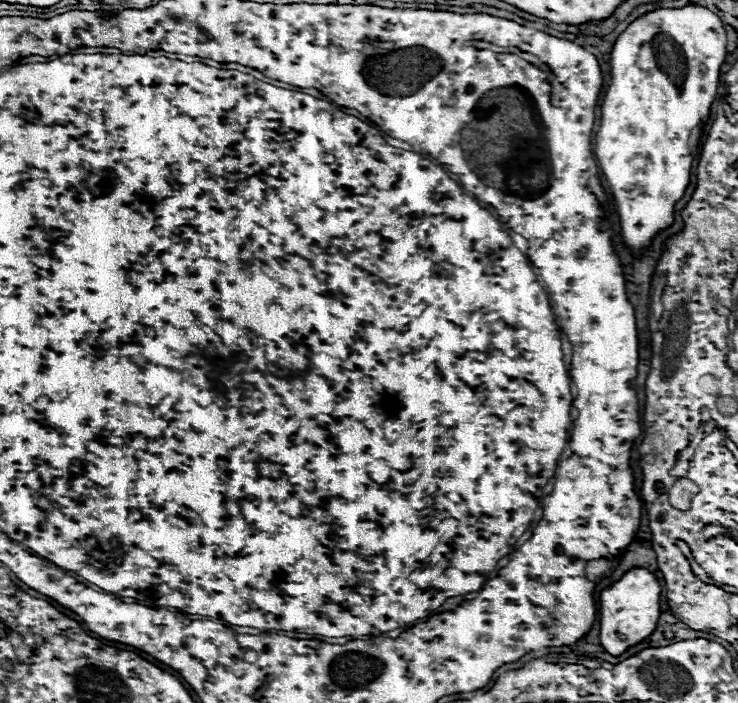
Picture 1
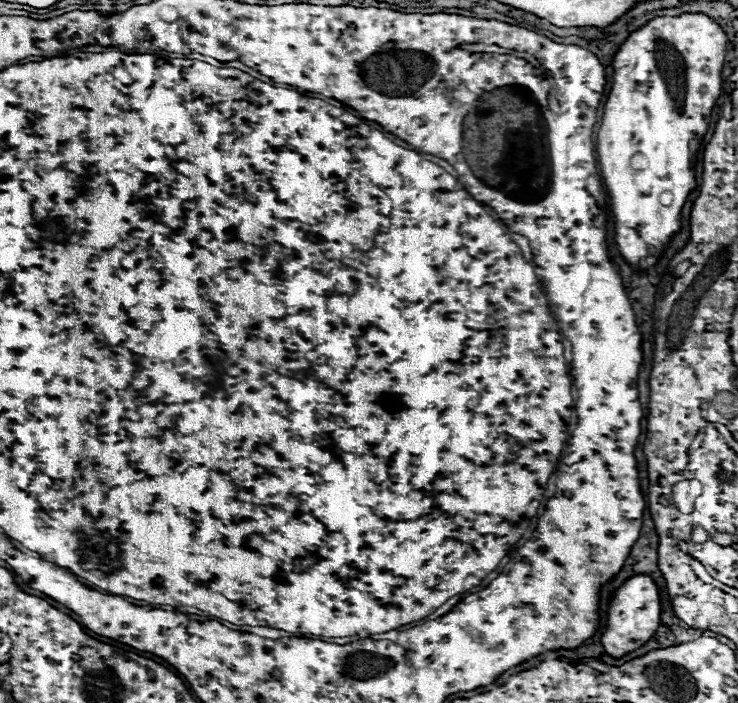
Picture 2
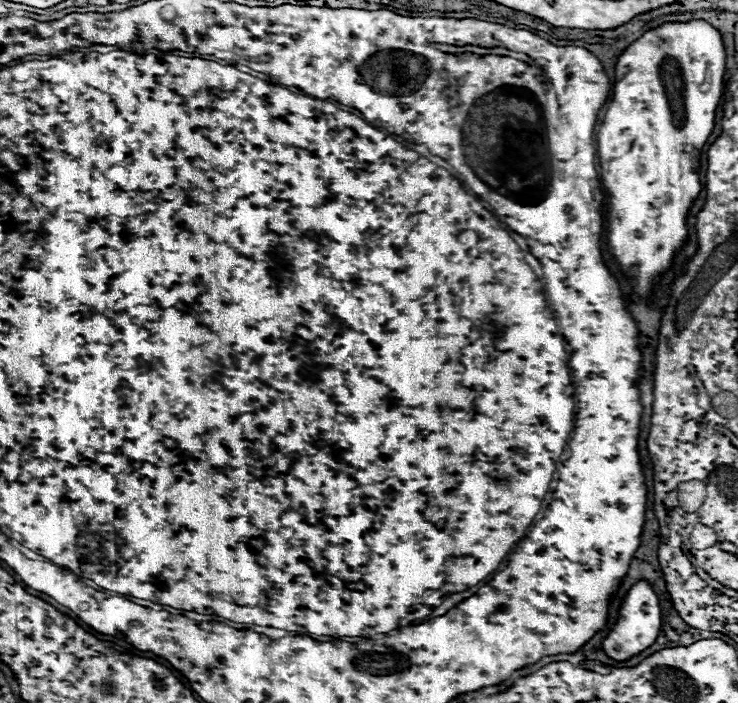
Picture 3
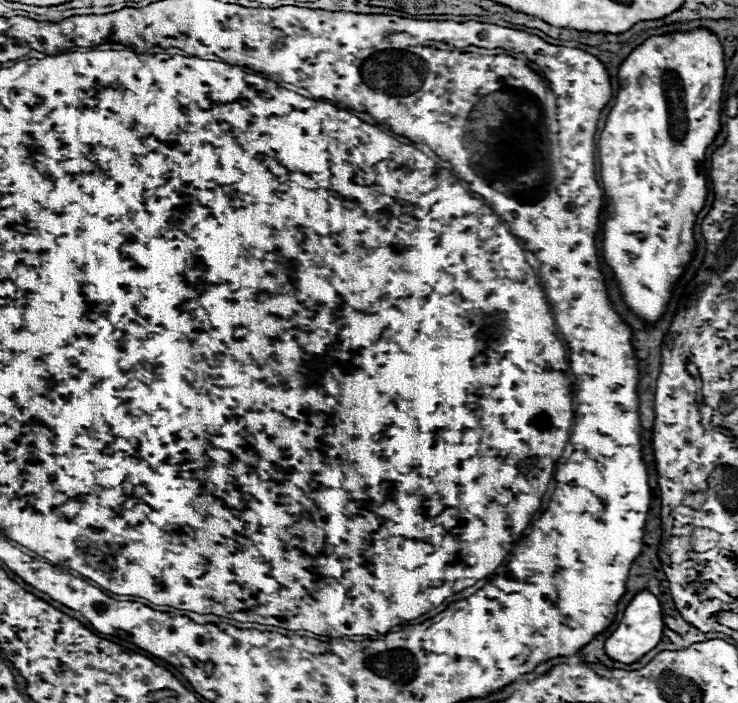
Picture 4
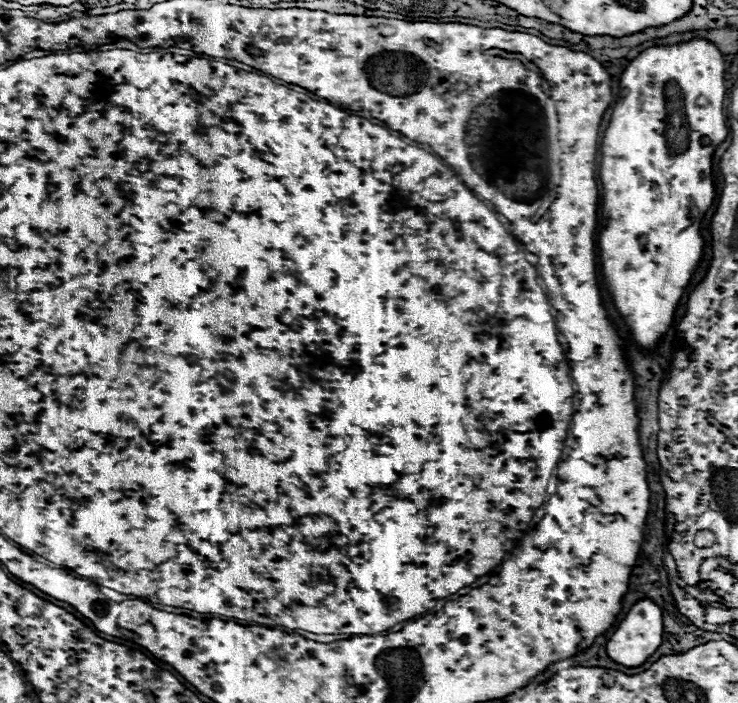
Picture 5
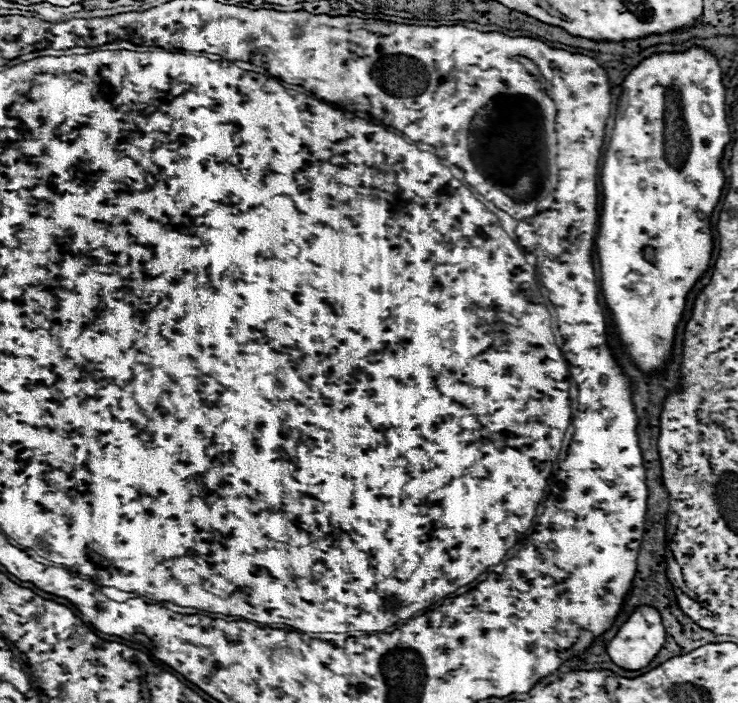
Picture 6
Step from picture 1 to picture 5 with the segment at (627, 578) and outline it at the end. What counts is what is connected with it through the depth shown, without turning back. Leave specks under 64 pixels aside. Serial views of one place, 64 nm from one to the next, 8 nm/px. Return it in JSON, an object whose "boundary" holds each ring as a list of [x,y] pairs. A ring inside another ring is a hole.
{"boundary":[[[640,600],[640,602],[636,602],[632,606],[628,616],[620,622],[616,632],[608,640],[606,652],[614,662],[618,662],[618,664],[622,664],[626,668],[636,668],[636,666],[644,664],[658,650],[658,646],[662,644],[662,636],[664,636],[662,610],[652,600]]]}

